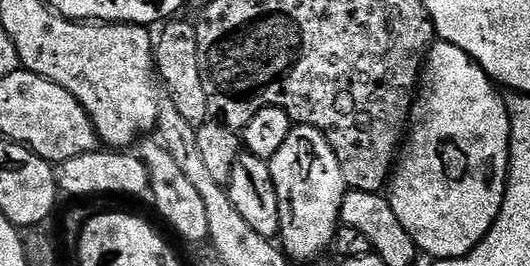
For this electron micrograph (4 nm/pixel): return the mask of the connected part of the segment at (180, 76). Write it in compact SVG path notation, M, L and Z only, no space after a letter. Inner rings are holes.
M169 20L160 27L161 35L155 38L155 70L164 93L175 104L175 109L195 127L210 121L207 88L203 88L201 62L199 61L199 36L196 25L190 22Z

